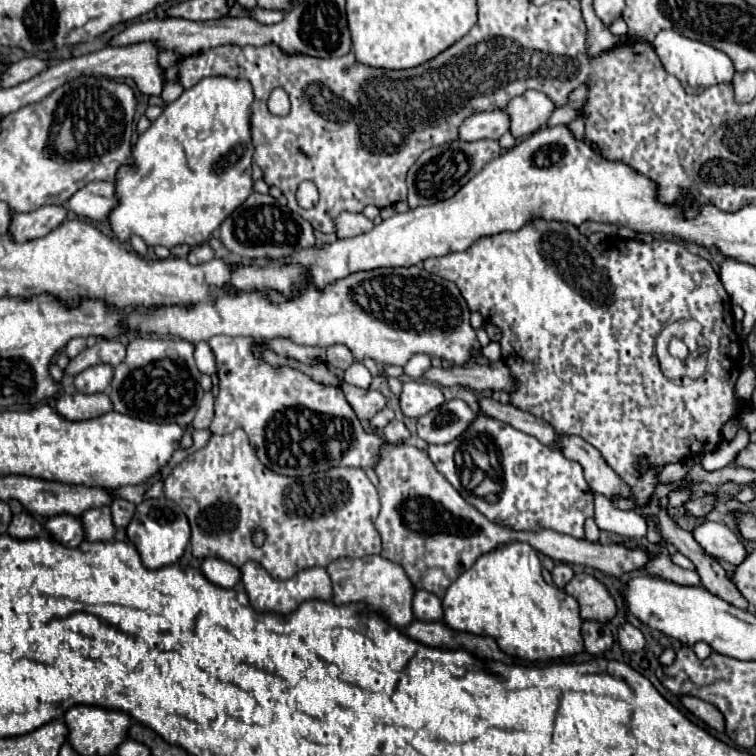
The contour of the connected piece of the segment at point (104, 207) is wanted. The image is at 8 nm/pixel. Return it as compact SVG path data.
M92 182L80 188L68 202L68 210L96 222L106 222L110 210L118 204L112 182Z

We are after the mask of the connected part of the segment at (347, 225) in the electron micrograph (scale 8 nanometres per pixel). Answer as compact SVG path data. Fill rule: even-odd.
M342 212L342 214L336 218L338 238L352 238L352 236L358 236L360 232L370 232L372 226L374 226L372 220L368 220L364 214Z

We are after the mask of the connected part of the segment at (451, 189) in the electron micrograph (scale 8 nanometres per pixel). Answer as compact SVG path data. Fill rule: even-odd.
M454 140L436 148L430 148L420 154L416 164L408 170L406 184L408 184L408 208L418 208L418 206L428 206L446 198L452 198L472 176L488 164L488 160L494 160L500 156L502 148L498 140L476 140L476 142L462 142Z

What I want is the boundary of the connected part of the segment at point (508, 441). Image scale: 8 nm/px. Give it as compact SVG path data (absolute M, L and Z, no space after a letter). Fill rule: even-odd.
M478 416L466 434L450 444L428 446L426 452L436 470L460 492L460 496L494 524L516 532L538 532L548 528L574 538L584 538L584 522L594 516L594 492L582 476L582 466L564 458L562 452L544 446L534 436L500 420ZM476 470L484 470L490 480L500 482L498 502L490 504L474 494L470 482Z

